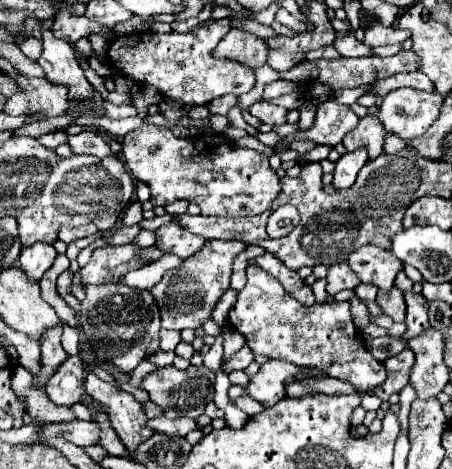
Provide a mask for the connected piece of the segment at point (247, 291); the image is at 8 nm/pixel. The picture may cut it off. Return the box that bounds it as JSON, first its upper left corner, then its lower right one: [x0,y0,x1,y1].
[228,267,386,393]

